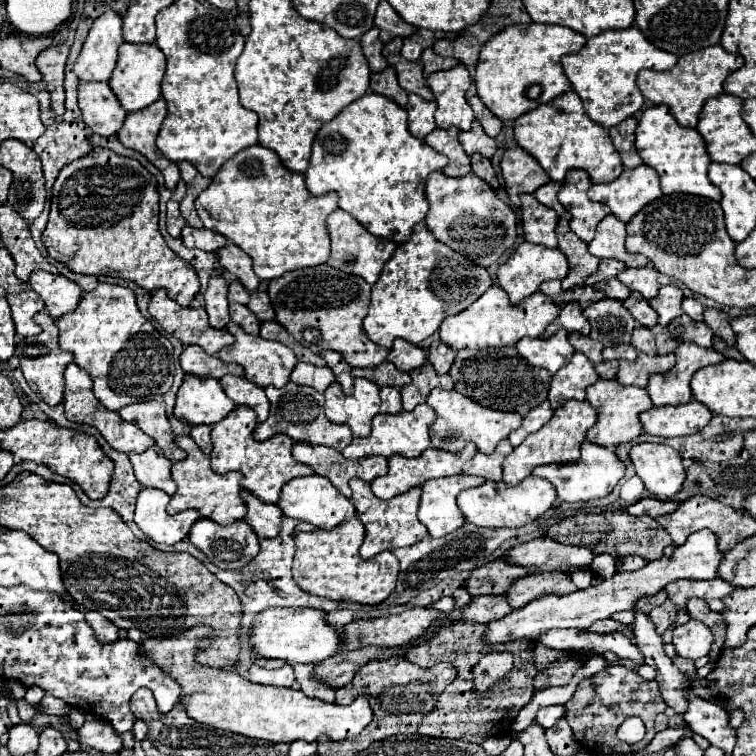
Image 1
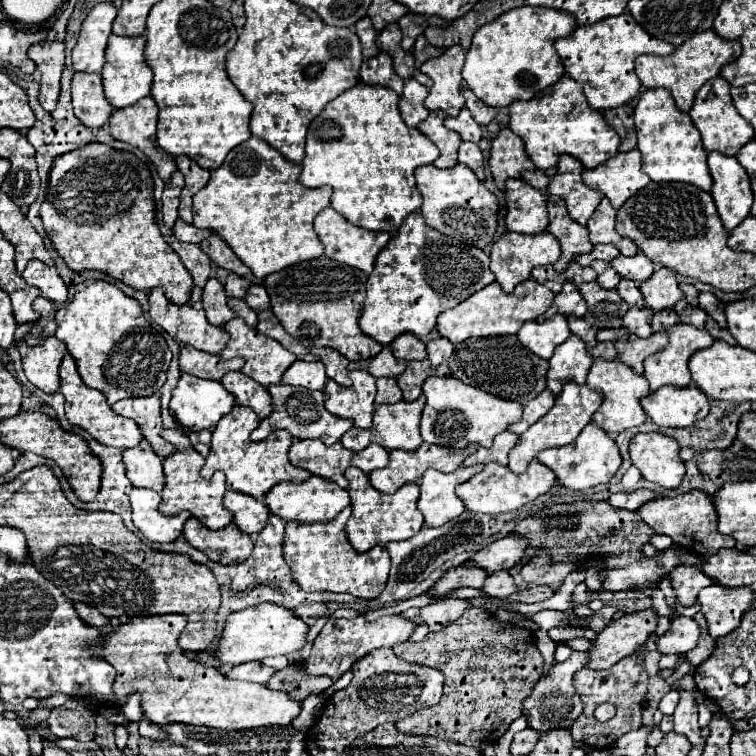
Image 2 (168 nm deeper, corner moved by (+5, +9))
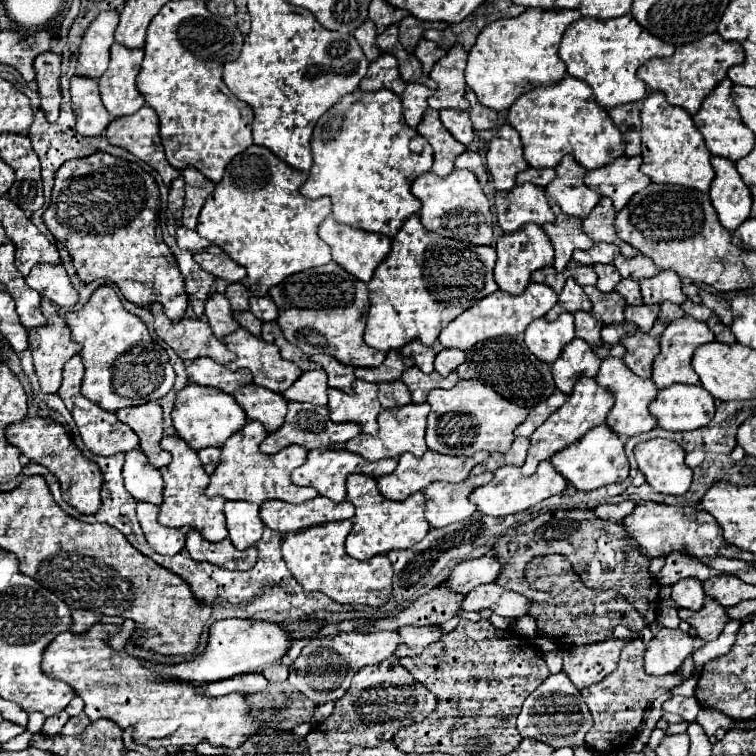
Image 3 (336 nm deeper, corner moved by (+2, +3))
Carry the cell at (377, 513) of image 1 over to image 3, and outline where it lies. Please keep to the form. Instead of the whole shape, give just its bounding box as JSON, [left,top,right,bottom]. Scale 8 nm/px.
[347,474,429,560]

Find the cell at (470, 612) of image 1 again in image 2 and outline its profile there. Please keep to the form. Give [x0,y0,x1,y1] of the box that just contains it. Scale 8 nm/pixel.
[414,598,472,630]

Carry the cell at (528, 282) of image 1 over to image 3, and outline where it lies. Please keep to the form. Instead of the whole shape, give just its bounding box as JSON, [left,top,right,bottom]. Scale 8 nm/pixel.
[495,224,553,296]

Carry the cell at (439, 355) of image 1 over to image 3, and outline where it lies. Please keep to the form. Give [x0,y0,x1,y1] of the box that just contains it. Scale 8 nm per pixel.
[435,350,465,376]

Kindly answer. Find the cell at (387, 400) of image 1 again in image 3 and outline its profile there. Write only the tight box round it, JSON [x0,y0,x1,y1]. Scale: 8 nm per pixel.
[379,382,411,408]

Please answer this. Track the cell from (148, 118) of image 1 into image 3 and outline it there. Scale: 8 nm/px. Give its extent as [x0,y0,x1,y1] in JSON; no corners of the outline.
[105,106,179,186]

